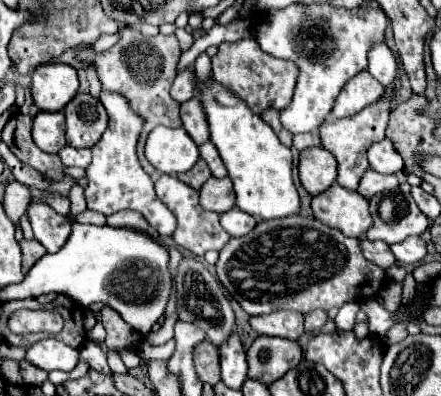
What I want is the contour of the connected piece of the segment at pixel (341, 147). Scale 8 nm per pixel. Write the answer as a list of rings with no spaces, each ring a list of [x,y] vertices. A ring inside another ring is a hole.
[[[384,94],[378,102],[370,104],[362,112],[350,118],[342,118],[336,122],[324,122],[320,128],[320,138],[322,138],[322,148],[334,154],[338,162],[338,178],[336,182],[348,190],[356,190],[362,174],[368,170],[368,160],[366,160],[366,150],[384,138],[388,120],[390,120],[390,102],[394,100],[394,94]]]

